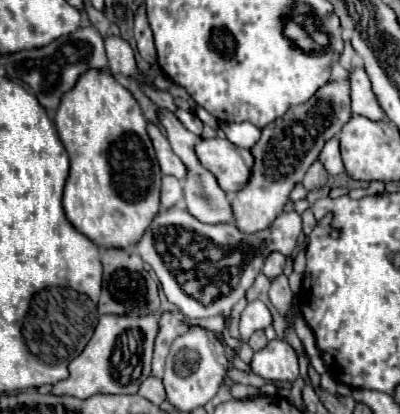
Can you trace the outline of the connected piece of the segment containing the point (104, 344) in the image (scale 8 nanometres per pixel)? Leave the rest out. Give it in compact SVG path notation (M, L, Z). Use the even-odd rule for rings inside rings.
M100 316L88 346L68 364L70 376L52 386L58 396L90 398L94 394L136 394L140 384L150 376L152 346L158 334L158 320L146 318L114 318Z

